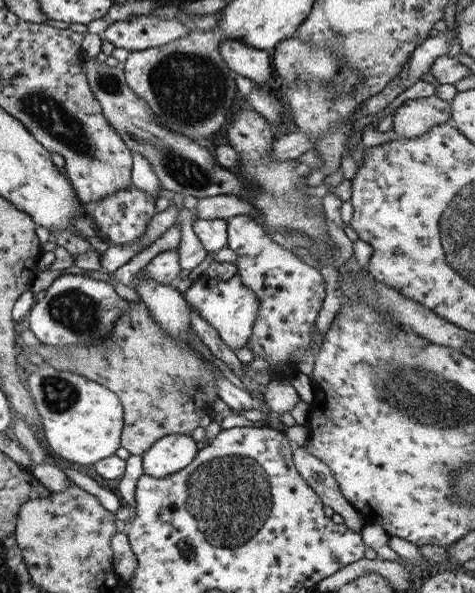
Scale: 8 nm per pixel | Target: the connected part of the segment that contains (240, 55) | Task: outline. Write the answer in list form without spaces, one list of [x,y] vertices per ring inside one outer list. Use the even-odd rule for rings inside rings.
[[[232,38],[218,41],[218,51],[233,73],[262,84],[272,73],[271,51],[254,49]]]

